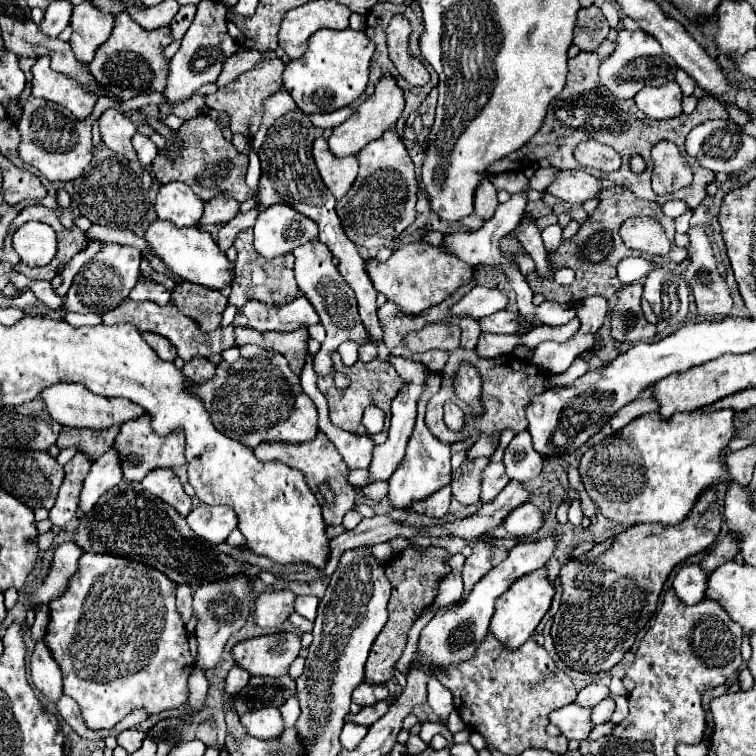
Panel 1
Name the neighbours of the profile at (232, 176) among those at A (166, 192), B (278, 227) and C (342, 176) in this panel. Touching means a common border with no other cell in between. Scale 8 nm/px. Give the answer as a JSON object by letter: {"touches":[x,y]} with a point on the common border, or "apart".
{"A":{"touches":[186,185]},"B":"apart","C":"apart"}

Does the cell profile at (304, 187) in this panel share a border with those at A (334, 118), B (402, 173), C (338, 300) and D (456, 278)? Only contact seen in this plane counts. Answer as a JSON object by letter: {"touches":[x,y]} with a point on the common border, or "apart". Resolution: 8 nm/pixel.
{"A":{"touches":[311,121]},"B":{"touches":[342,225]},"C":{"touches":[356,302]},"D":{"touches":[370,278]}}

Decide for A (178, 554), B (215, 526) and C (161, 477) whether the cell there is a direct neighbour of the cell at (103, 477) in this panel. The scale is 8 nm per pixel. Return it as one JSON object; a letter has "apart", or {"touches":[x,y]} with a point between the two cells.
{"A":{"touches":[102,496]},"B":"apart","C":"apart"}

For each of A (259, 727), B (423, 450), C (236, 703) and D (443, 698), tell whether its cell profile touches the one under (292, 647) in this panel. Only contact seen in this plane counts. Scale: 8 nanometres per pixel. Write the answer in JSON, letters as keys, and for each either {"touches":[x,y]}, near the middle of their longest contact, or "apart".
{"A":"apart","B":"apart","C":{"touches":[269,676]},"D":"apart"}

